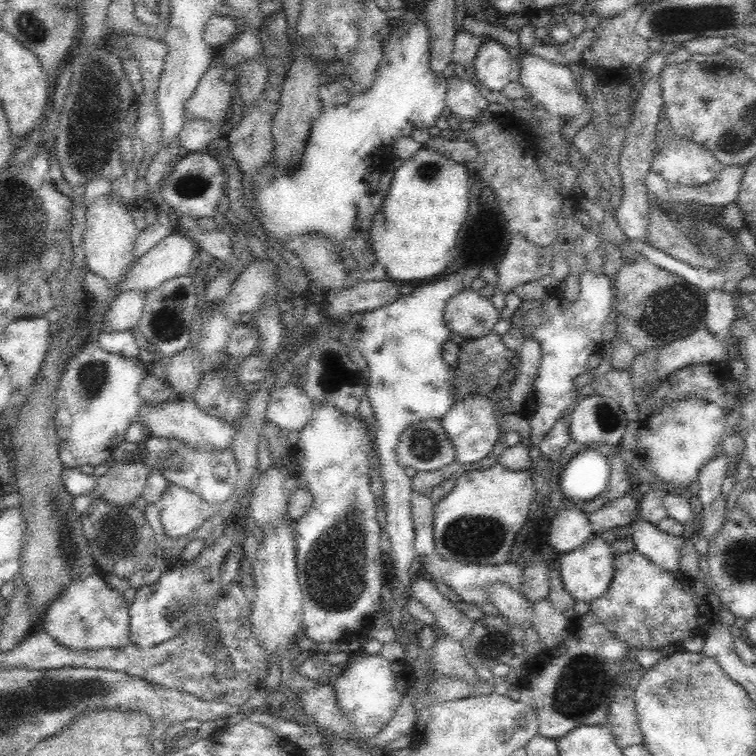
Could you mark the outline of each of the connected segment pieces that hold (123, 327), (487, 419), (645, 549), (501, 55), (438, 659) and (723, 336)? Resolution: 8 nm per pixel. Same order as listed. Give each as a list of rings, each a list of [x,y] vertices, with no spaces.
[[[115,292],[103,317],[106,331],[135,331],[138,320],[143,316],[143,302],[142,292]]]
[[[474,394],[456,401],[439,420],[455,450],[455,461],[462,464],[476,464],[491,455],[500,438],[500,416],[496,402]]]
[[[637,518],[630,524],[634,550],[664,570],[679,568],[684,537],[661,531],[655,524]]]
[[[489,40],[482,44],[474,60],[476,78],[479,85],[490,90],[501,90],[508,86],[510,70],[515,64],[515,51],[496,40]]]
[[[441,634],[432,649],[431,660],[436,672],[465,680],[474,680],[478,676],[476,668],[464,656],[462,643],[454,637]]]
[[[710,290],[706,294],[706,318],[704,318],[707,330],[718,341],[729,345],[732,340],[731,326],[736,320],[736,298],[730,296],[730,292],[722,290]]]

